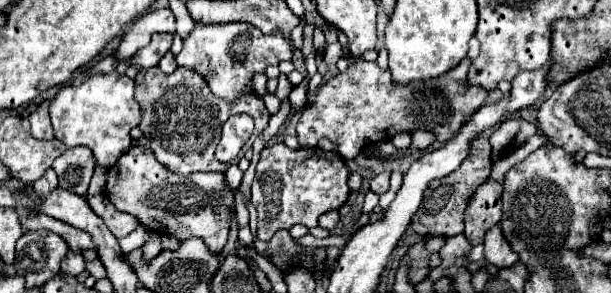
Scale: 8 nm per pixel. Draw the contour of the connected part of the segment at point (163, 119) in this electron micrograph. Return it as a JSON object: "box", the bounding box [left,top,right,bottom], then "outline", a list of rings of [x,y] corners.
{"box":[135,67,271,175],"outline":[[[151,67],[143,73],[139,73],[135,77],[135,99],[143,111],[143,119],[141,119],[139,127],[141,127],[143,135],[151,141],[151,149],[153,149],[157,161],[163,163],[167,169],[181,173],[181,175],[189,175],[195,171],[223,171],[223,163],[215,163],[213,151],[215,151],[215,145],[221,135],[221,125],[231,115],[247,113],[255,119],[255,131],[249,141],[253,141],[267,127],[269,117],[271,117],[267,107],[263,105],[261,97],[255,91],[247,91],[247,95],[243,95],[243,99],[237,99],[235,103],[227,103],[227,101],[215,97],[213,91],[207,87],[207,81],[197,71],[191,71],[189,67],[177,67],[171,75],[165,75],[159,67]]]}

